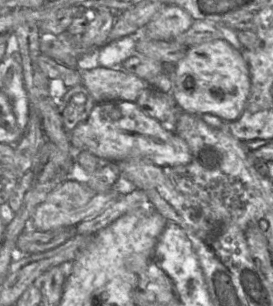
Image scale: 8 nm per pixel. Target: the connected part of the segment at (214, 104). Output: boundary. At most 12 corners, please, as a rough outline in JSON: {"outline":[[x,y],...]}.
{"outline":[[224,39],[192,46],[174,64],[183,112],[235,121],[249,67]]}

